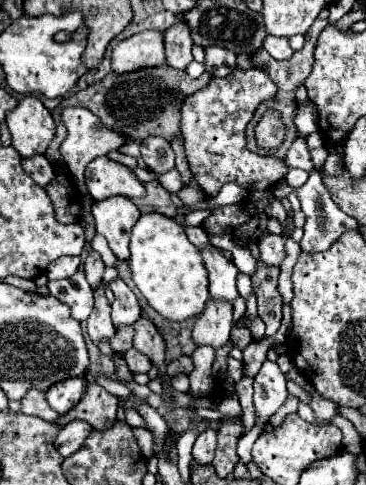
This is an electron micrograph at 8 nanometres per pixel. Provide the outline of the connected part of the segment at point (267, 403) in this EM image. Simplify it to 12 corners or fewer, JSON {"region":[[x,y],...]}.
{"region":[[274,361],[254,377],[256,421],[238,443],[244,465],[270,415],[289,396],[287,379]]}

